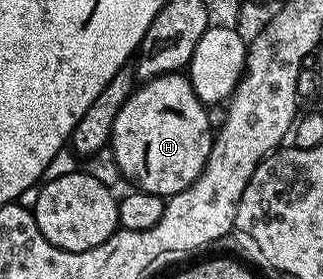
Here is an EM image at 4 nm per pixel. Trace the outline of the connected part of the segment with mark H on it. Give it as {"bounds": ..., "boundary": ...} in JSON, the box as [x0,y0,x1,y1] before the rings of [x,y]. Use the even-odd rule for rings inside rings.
{"bounds":[108,72,215,198],"boundary":[[[170,72],[167,76],[156,76],[145,81],[124,102],[112,126],[108,146],[114,152],[119,173],[125,179],[127,176],[134,183],[135,189],[163,198],[175,196],[176,193],[192,186],[192,182],[200,178],[208,162],[210,147],[214,145],[215,133],[212,131],[212,124],[210,128],[210,116],[206,112],[209,112],[207,105],[197,97],[196,90],[190,84],[189,75]]]}

